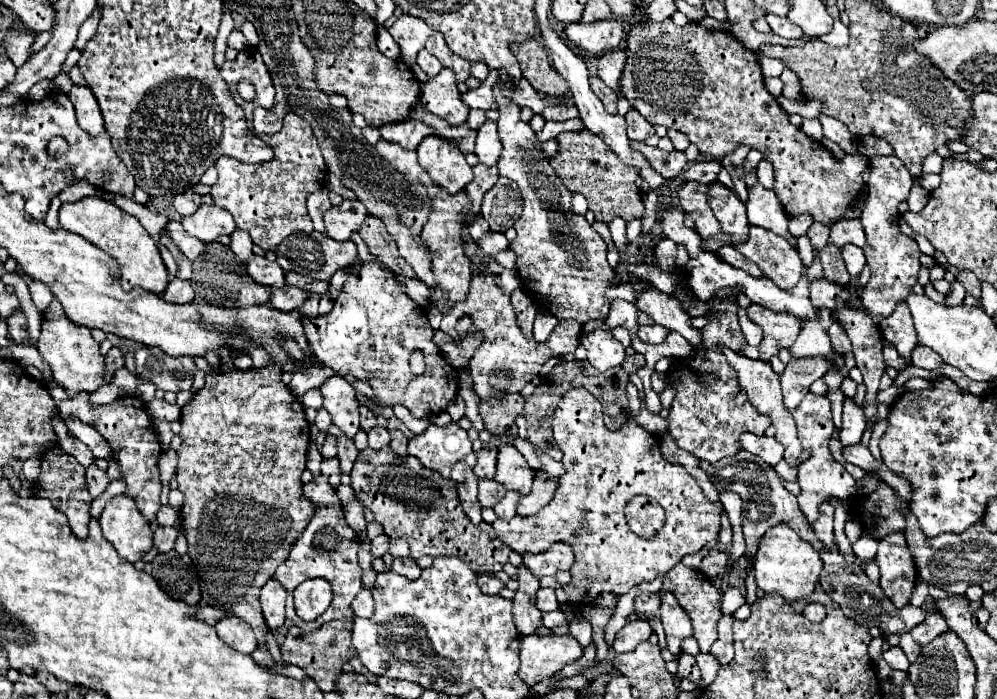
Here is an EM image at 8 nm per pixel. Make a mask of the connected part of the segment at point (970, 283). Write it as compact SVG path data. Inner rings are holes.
M963 270L963 272L959 272L957 274L957 280L965 286L965 290L967 290L967 294L971 294L971 296L981 298L981 282L978 278L973 274L973 272L967 272L967 270Z

